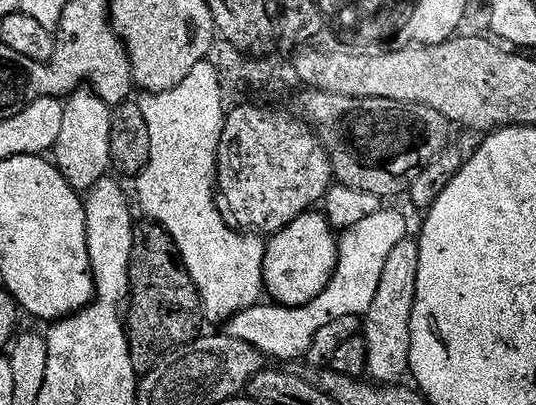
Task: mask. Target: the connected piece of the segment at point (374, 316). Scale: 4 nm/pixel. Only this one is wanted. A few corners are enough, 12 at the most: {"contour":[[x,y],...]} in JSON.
{"contour":[[418,241],[391,250],[363,317],[370,381],[410,375]]}

